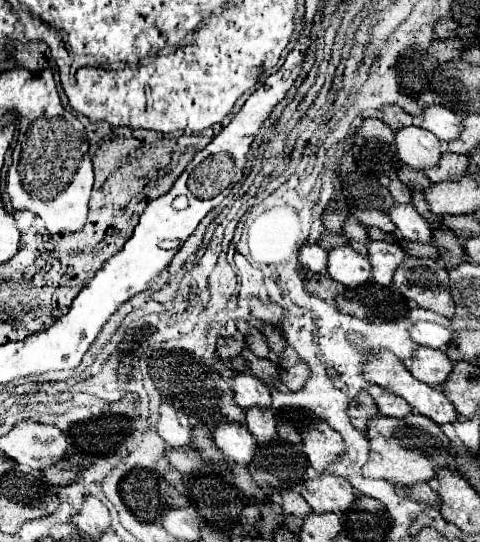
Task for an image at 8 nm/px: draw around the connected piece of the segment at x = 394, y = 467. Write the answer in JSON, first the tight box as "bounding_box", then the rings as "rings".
{"bounding_box":[363,413,455,485],"rings":[[[411,413],[403,419],[395,417],[373,417],[367,423],[365,435],[369,437],[369,461],[363,465],[363,477],[385,479],[399,485],[413,485],[415,481],[431,481],[435,477],[433,469],[437,465],[449,465],[449,455],[455,453],[455,447],[447,439],[447,435],[435,425],[427,421],[427,417],[419,413]]]}

